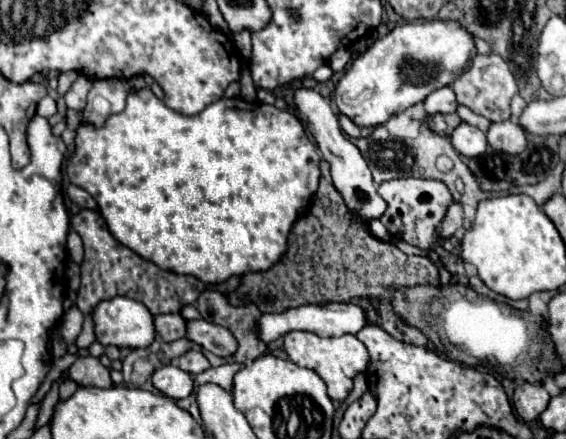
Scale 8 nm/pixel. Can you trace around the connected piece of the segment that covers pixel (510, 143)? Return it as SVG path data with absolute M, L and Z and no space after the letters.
M516 121L492 123L486 135L488 135L488 145L500 153L520 155L528 147L528 133Z

